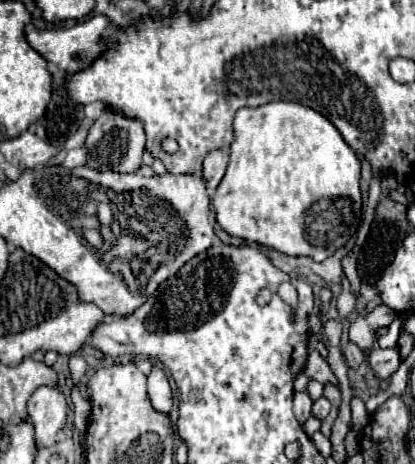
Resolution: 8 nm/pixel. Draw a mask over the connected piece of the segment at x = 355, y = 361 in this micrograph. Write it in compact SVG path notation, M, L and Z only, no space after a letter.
M348 343L348 345L344 347L344 355L346 355L348 365L354 367L354 369L356 369L356 367L362 363L362 359L364 359L364 353L360 351L360 347L356 347L356 345L352 345L352 343Z

